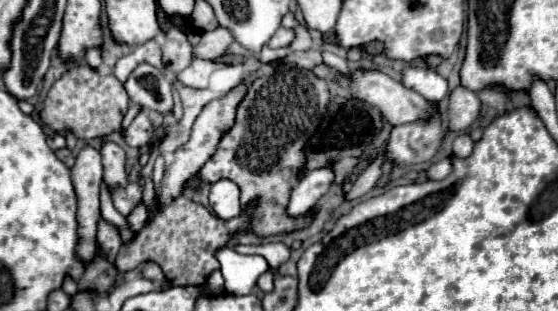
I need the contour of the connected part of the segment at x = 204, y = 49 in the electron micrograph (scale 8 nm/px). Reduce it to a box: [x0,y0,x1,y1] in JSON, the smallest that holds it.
[193,27,235,59]

